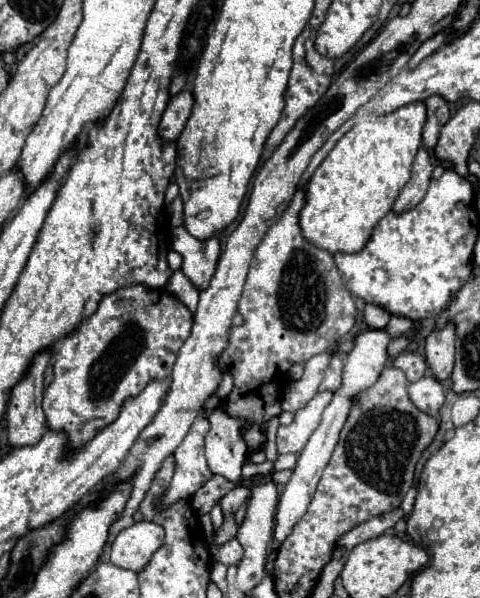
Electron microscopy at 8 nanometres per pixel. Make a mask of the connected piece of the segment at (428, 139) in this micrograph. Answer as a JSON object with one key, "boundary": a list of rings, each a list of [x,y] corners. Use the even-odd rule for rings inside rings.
{"boundary":[[[439,94],[429,96],[425,100],[425,106],[427,106],[427,124],[423,130],[423,144],[431,150],[437,144],[439,130],[451,118],[451,110],[447,106],[447,100],[443,100],[443,96],[439,96]]]}

